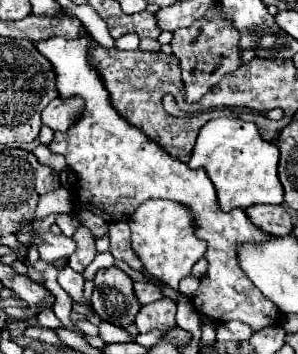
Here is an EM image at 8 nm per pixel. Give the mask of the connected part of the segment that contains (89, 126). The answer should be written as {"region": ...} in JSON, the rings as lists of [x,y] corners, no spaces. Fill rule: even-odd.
{"region":[[[81,33],[77,39],[51,37],[35,41],[37,51],[53,65],[59,97],[83,99],[83,109],[77,121],[67,131],[55,133],[53,143],[49,145],[49,149],[53,153],[61,153],[67,159],[69,169],[77,173],[75,207],[91,211],[107,223],[113,223],[129,219],[135,207],[147,199],[171,199],[187,205],[197,221],[197,235],[209,245],[205,253],[209,269],[191,297],[197,313],[217,323],[241,321],[253,331],[277,325],[281,321],[281,311],[251,283],[239,265],[239,247],[267,243],[275,237],[259,229],[243,209],[233,209],[229,213],[221,211],[215,187],[201,167],[193,171],[187,163],[173,159],[157,141],[151,141],[139,127],[119,115],[111,103],[101,73],[95,71],[95,65],[91,63],[89,55],[93,45],[95,41],[89,33]]]}

